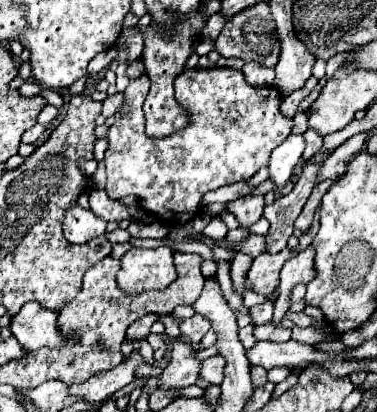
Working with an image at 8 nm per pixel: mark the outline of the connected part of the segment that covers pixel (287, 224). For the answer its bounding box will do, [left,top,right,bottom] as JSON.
[264,153,330,253]

